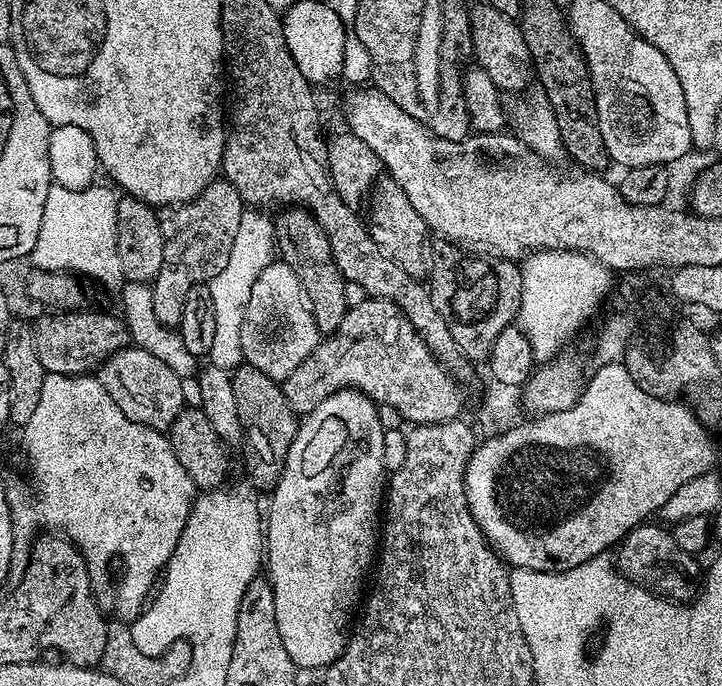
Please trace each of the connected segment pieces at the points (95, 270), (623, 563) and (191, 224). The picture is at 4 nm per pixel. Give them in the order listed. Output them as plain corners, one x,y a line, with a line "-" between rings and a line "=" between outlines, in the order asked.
53,183
46,194
46,210
42,210
42,230
38,230
38,242
30,260
31,263
36,263
33,265
41,272
66,272
79,274
81,277
89,276
90,279
116,290
125,283
122,262
118,262
116,241
118,196
111,187
98,187
66,190
=
645,522
637,528
632,528
627,536
620,541
619,571
623,572
626,579
633,584
655,592
661,598
667,598
673,602
688,602
697,595
702,584
702,564
693,553
686,548
680,548
678,542
672,537
667,527
659,528
656,522
=
223,178
211,180
202,194
185,204
170,204
159,209
164,235
162,270
158,270
150,287
154,315
160,325
166,329
175,329
182,318
182,306
186,306
186,294
190,294
194,286
208,284
225,269
245,209
244,199
238,190
234,190
232,183

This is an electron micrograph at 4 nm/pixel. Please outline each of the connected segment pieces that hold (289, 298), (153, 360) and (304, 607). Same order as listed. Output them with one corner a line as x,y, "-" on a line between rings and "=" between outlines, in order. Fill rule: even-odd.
273,259
259,274
243,315
241,348
245,361
270,379
283,382
306,362
321,339
320,327
314,322
312,306
304,295
302,282
298,282
298,274
283,259
=
135,346
119,348
105,364
100,365
98,379
102,386
106,386
106,394
118,402
118,410
122,410
126,418
159,432
168,429
186,406
185,381
174,374
165,362
150,354
149,350
=
344,388
341,392
335,392
334,394
330,394
330,398
326,398
326,402
320,403
318,406
314,406
314,410
312,412
307,413
299,421
298,427
296,429
296,437
294,438
294,442
290,446
290,454
286,458
286,462
284,463
284,474
280,477
280,481
277,482
275,488
271,489
270,496
272,496
272,501
269,502
268,508
270,510
268,514
266,514
266,529
265,529
265,545
266,545
266,572
268,568
268,579
271,582
272,589
274,590
274,604
275,604
275,618
278,623
278,634
282,637
282,642
284,647
286,648
287,654
289,654
292,661
297,666
297,669
303,670
314,670
316,668
320,668
319,670
327,669
329,665
335,662
338,657
341,656
342,650
345,648
348,643
348,638
351,633
352,625
354,622
354,617
361,603
364,589
364,582
366,580
366,576
368,574
368,570
372,564
375,563
376,555
378,552
378,539
380,536
380,515
382,512
382,501
386,496
386,473
384,471
384,467
382,466
382,438
384,437
384,427
382,426
382,422
379,420
379,407
375,400
370,399
364,392
359,392
356,388

